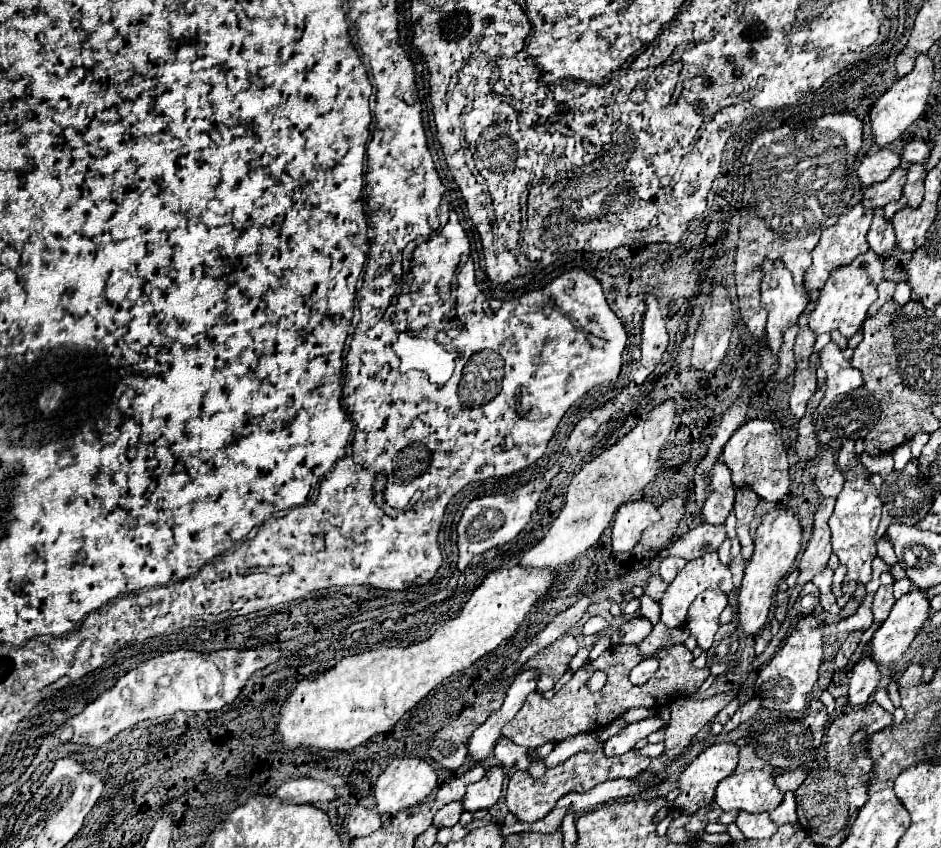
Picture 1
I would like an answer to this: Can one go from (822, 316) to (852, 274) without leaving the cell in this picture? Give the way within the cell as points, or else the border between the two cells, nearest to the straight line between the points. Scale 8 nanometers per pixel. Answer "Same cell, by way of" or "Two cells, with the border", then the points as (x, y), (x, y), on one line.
Same cell, by way of (838, 296)

